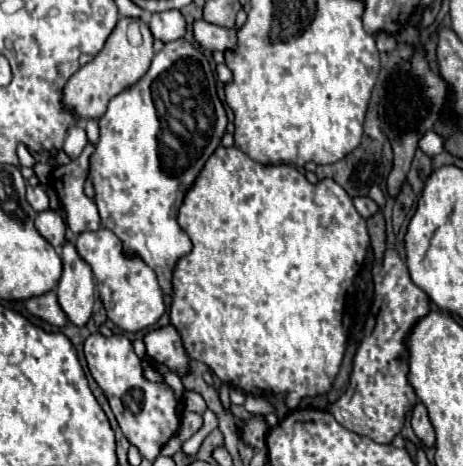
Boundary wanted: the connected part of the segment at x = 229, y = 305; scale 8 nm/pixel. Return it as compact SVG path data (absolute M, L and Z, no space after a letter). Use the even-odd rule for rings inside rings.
M219 147L205 163L193 189L187 193L179 209L179 225L193 241L193 251L179 259L173 273L175 293L173 293L173 305L171 305L171 323L175 325L175 329L179 331L183 339L185 353L191 359L203 361L229 387L241 389L249 395L283 393L285 405L289 409L295 409L303 397L329 393L333 379L339 373L345 347L347 347L349 325L351 325L351 313L347 307L349 307L351 297L355 295L353 283L369 247L367 223L353 207L353 201L349 199L345 189L337 185L333 179L323 179L317 185L311 185L307 177L291 165L261 165L261 163L253 163L253 159L249 159L243 151L237 151L237 147L229 147L229 149Z

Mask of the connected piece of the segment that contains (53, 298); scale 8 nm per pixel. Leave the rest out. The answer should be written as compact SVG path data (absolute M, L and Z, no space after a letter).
M49 291L41 297L33 297L33 299L27 299L27 311L55 327L63 327L69 323L65 311L59 307L57 303L57 295L55 291Z

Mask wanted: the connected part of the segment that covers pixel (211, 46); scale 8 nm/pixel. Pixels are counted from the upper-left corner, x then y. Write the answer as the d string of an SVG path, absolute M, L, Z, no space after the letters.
M197 19L193 23L193 37L207 51L215 51L215 49L225 51L225 49L235 47L237 29L227 29L227 27L219 27L203 19Z

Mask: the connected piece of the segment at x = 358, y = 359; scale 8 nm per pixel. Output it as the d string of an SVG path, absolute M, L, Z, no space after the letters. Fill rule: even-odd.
M389 247L385 251L385 261L379 273L373 275L375 295L379 301L379 313L375 317L375 327L361 341L355 359L353 373L347 391L329 405L329 411L345 429L371 437L375 443L391 443L395 435L401 433L407 411L417 401L415 389L409 385L409 347L407 339L411 329L421 317L431 311L431 301L409 277L407 265L401 255Z

